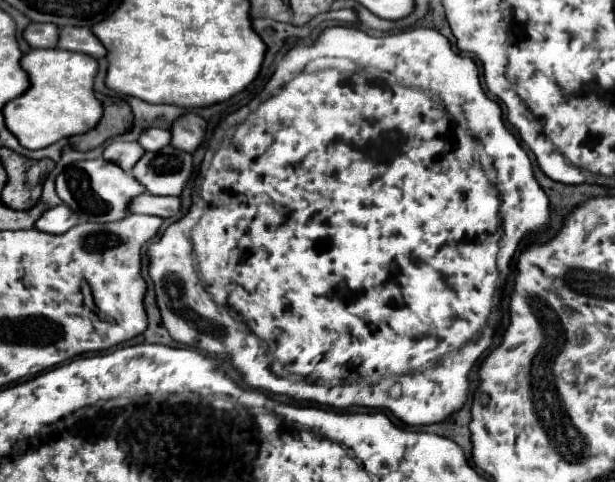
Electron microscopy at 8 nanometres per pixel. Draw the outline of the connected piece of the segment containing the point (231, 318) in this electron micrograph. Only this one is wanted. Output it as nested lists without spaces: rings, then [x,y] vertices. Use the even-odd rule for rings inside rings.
[[[337,25],[337,27],[327,27],[327,29],[323,29],[323,33],[321,33],[321,35],[319,35],[319,37],[317,37],[317,41],[315,41],[315,43],[311,43],[311,45],[295,45],[295,47],[291,47],[291,49],[289,49],[289,53],[287,53],[287,55],[285,55],[285,57],[283,57],[283,59],[281,59],[281,63],[279,63],[279,65],[277,65],[277,69],[275,69],[275,73],[273,73],[273,77],[271,77],[271,81],[269,81],[269,83],[267,83],[267,87],[265,87],[265,89],[263,89],[263,99],[265,99],[265,97],[267,97],[267,95],[271,95],[271,93],[275,93],[275,95],[273,95],[273,97],[269,97],[269,99],[267,99],[267,101],[263,101],[263,103],[261,103],[261,105],[259,105],[259,107],[257,107],[257,109],[255,109],[255,111],[253,111],[253,113],[251,113],[251,115],[249,115],[249,119],[245,119],[245,123],[241,123],[241,127],[237,127],[237,131],[235,131],[235,133],[233,133],[233,135],[231,135],[231,137],[225,137],[225,139],[222,139],[222,138],[223,138],[223,137],[224,137],[224,135],[227,135],[227,134],[230,134],[230,133],[231,133],[231,132],[232,132],[232,130],[231,130],[231,131],[230,131],[230,130],[225,130],[225,131],[224,131],[224,130],[223,130],[223,129],[222,129],[222,128],[223,128],[223,119],[221,119],[221,120],[220,120],[220,122],[219,122],[219,123],[218,123],[218,125],[217,125],[217,127],[216,127],[216,129],[215,129],[215,130],[214,130],[214,133],[213,133],[213,135],[212,135],[212,137],[211,137],[211,139],[210,139],[210,140],[209,140],[209,142],[208,142],[208,146],[207,146],[207,149],[206,149],[206,153],[205,153],[205,157],[204,157],[204,159],[203,159],[203,161],[202,161],[202,163],[201,163],[201,165],[200,165],[200,168],[199,168],[199,170],[198,170],[198,173],[197,173],[197,176],[196,176],[196,178],[195,178],[195,179],[194,179],[194,186],[193,186],[193,193],[200,193],[200,195],[201,195],[201,197],[203,197],[203,199],[205,199],[205,203],[207,203],[207,207],[204,207],[204,208],[205,208],[205,209],[202,209],[202,210],[200,210],[200,211],[199,211],[199,213],[198,213],[198,212],[197,212],[197,214],[199,214],[199,216],[200,216],[200,218],[199,218],[199,219],[198,219],[198,220],[196,220],[196,219],[195,219],[195,218],[194,218],[194,217],[192,217],[192,206],[191,206],[191,208],[190,208],[190,210],[189,210],[189,212],[188,212],[188,213],[187,213],[187,215],[185,215],[185,217],[181,217],[181,219],[179,219],[179,221],[175,221],[175,223],[171,223],[171,225],[169,225],[169,227],[167,227],[167,229],[165,229],[165,233],[163,233],[163,235],[161,235],[161,239],[159,239],[159,241],[157,241],[157,243],[151,243],[151,245],[149,245],[149,249],[147,249],[147,255],[149,255],[149,277],[151,277],[151,279],[153,279],[153,285],[155,285],[155,299],[157,299],[157,307],[159,307],[159,311],[161,311],[161,321],[163,321],[163,327],[165,327],[165,329],[167,329],[167,333],[169,333],[169,335],[171,335],[171,337],[173,337],[173,339],[175,339],[175,341],[177,341],[177,343],[181,343],[181,345],[189,345],[189,347],[193,347],[193,348],[192,348],[192,349],[197,349],[197,351],[199,351],[199,353],[201,353],[201,355],[203,355],[203,357],[207,357],[207,359],[213,359],[213,361],[219,361],[219,365],[217,365],[217,369],[219,369],[219,371],[223,371],[223,373],[225,373],[225,375],[227,375],[227,377],[229,377],[229,379],[231,379],[231,381],[235,381],[235,391],[229,391],[229,395],[225,395],[225,397],[233,397],[233,399],[235,399],[235,401],[237,401],[237,403],[241,403],[241,405],[243,405],[243,407],[245,407],[245,409],[261,409],[261,407],[265,407],[265,405],[267,405],[267,401],[263,401],[263,399],[261,399],[261,397],[267,397],[267,399],[271,399],[271,401],[275,401],[275,400],[273,400],[273,399],[272,399],[272,398],[271,398],[271,397],[270,397],[270,396],[269,396],[269,395],[267,395],[267,394],[266,394],[266,393],[265,393],[265,392],[263,392],[263,391],[261,391],[261,390],[258,390],[258,389],[265,389],[265,391],[271,391],[271,393],[275,393],[275,395],[287,395],[287,397],[289,397],[289,399],[293,399],[293,401],[311,401],[311,403],[317,403],[317,405],[325,405],[325,407],[335,407],[335,409],[349,409],[349,407],[369,407],[369,409],[389,409],[389,411],[391,411],[391,413],[393,413],[393,415],[395,415],[395,417],[397,417],[397,419],[399,419],[399,421],[403,421],[403,423],[405,423],[405,425],[433,425],[433,423],[441,423],[441,421],[444,421],[444,420],[445,420],[445,419],[447,419],[447,418],[448,418],[448,417],[451,417],[451,415],[452,415],[452,414],[454,414],[454,413],[457,413],[457,411],[459,411],[459,409],[461,409],[461,407],[463,407],[463,405],[465,405],[465,401],[467,401],[467,393],[469,393],[469,387],[471,387],[471,371],[473,371],[473,367],[475,367],[475,363],[477,363],[477,361],[479,361],[479,359],[481,359],[481,357],[483,357],[483,355],[485,355],[485,353],[487,353],[487,351],[489,351],[489,349],[491,349],[491,345],[493,345],[493,337],[495,337],[495,330],[496,330],[496,326],[497,326],[497,323],[498,323],[498,322],[499,322],[499,320],[500,320],[500,319],[501,319],[501,313],[500,313],[500,310],[499,310],[499,308],[498,308],[498,307],[496,307],[496,306],[495,306],[495,308],[494,308],[494,309],[493,309],[493,303],[495,303],[495,295],[497,295],[497,281],[499,281],[499,273],[500,273],[500,278],[501,278],[501,280],[503,280],[503,279],[504,279],[504,278],[505,278],[505,277],[506,277],[506,276],[507,276],[507,275],[508,275],[508,273],[509,273],[509,271],[510,271],[510,268],[509,268],[509,265],[511,265],[511,261],[513,261],[513,257],[515,257],[515,253],[517,253],[517,249],[519,249],[519,245],[521,245],[521,243],[523,243],[523,241],[525,241],[525,237],[527,237],[527,235],[531,235],[531,233],[535,233],[535,235],[541,235],[541,233],[543,233],[543,231],[547,231],[547,227],[549,227],[549,221],[551,221],[551,219],[549,219],[549,215],[551,215],[551,209],[549,209],[549,199],[547,199],[547,195],[545,195],[545,191],[543,191],[543,189],[541,189],[541,185],[539,185],[539,183],[537,183],[537,179],[535,179],[535,175],[533,175],[533,165],[531,165],[531,159],[529,159],[529,155],[527,155],[527,153],[525,153],[525,149],[523,149],[523,147],[521,147],[521,145],[519,145],[519,141],[517,141],[517,137],[515,137],[515,135],[513,135],[513,133],[511,133],[511,131],[509,131],[509,129],[507,129],[507,127],[505,127],[505,123],[503,123],[503,115],[501,115],[501,107],[499,107],[499,103],[497,103],[497,101],[493,101],[493,99],[489,99],[489,97],[487,97],[487,95],[485,95],[485,93],[483,93],[483,89],[481,89],[481,83],[479,83],[479,69],[477,69],[477,65],[475,65],[475,61],[473,61],[473,59],[469,59],[469,57],[461,57],[461,55],[457,55],[457,53],[455,53],[455,51],[453,51],[453,49],[451,49],[451,45],[449,45],[449,41],[447,41],[447,39],[445,39],[445,37],[443,37],[443,35],[441,35],[441,33],[439,33],[439,31],[435,31],[435,29],[429,29],[429,27],[415,27],[415,29],[409,29],[409,31],[406,31],[406,30],[401,30],[401,31],[398,31],[398,32],[390,32],[390,34],[389,34],[389,33],[388,33],[388,34],[385,34],[385,35],[383,35],[383,36],[382,36],[382,37],[374,37],[374,36],[371,36],[371,35],[367,35],[367,33],[365,33],[365,31],[361,31],[361,29],[357,29],[357,27],[341,27],[341,25]],[[317,57],[347,57],[347,59],[353,59],[353,61],[355,61],[355,63],[357,63],[357,65],[359,65],[359,67],[379,67],[379,69],[383,69],[383,71],[389,71],[389,73],[393,73],[393,75],[395,75],[395,77],[397,77],[397,79],[399,79],[399,81],[379,81],[379,79],[381,79],[381,77],[379,77],[379,75],[377,75],[377,77],[375,77],[375,75],[341,75],[341,73],[339,73],[339,71],[335,71],[335,69],[325,69],[325,71],[319,71],[319,73],[299,73],[299,75],[297,75],[297,71],[301,71],[301,67],[305,67],[305,65],[307,65],[307,63],[309,63],[309,61],[313,61],[313,59],[317,59]],[[477,142],[478,142],[478,143],[479,143],[479,144],[480,144],[480,145],[482,145],[482,146],[483,146],[483,147],[484,147],[484,148],[485,148],[485,149],[487,149],[487,154],[488,154],[488,155],[489,155],[489,156],[490,156],[490,158],[491,158],[491,160],[492,160],[492,161],[493,161],[493,167],[494,167],[494,169],[497,169],[497,173],[499,173],[499,175],[497,175],[497,176],[496,176],[496,179],[495,179],[495,181],[494,181],[494,185],[493,185],[493,183],[491,183],[491,181],[489,181],[489,179],[487,179],[487,175],[485,175],[485,171],[483,171],[483,169],[481,169],[481,163],[479,163],[479,155],[477,155],[477,151],[475,151],[475,147],[477,147],[477,145],[475,145],[475,143],[477,143]],[[269,337],[271,337],[271,339],[273,339],[273,341],[275,341],[275,339],[279,339],[279,341],[285,341],[285,339],[295,339],[295,343],[299,343],[299,353],[297,353],[297,357],[295,357],[295,359],[293,359],[293,363],[289,363],[289,365],[285,365],[285,369],[287,369],[287,371],[289,371],[289,373],[291,373],[291,375],[299,375],[299,377],[303,377],[303,379],[279,379],[279,377],[277,377],[277,375],[273,375],[273,373],[271,373],[271,369],[269,369],[269,365],[267,365],[267,361],[265,361],[265,355],[267,355],[267,349],[265,349],[265,345],[267,345],[267,343],[273,343],[273,341],[269,341]],[[437,359],[443,359],[443,361],[441,361],[441,363],[439,363],[439,365],[435,365],[435,367],[433,367],[433,369],[427,369],[427,371],[423,371],[423,369],[425,369],[425,367],[429,367],[429,363],[437,363]],[[351,377],[355,377],[355,379],[357,379],[357,383],[355,383],[355,385],[339,385],[339,381],[347,381],[347,379],[351,379]],[[393,387],[399,387],[399,393],[397,393],[397,395],[391,395],[391,391],[393,391]]]

